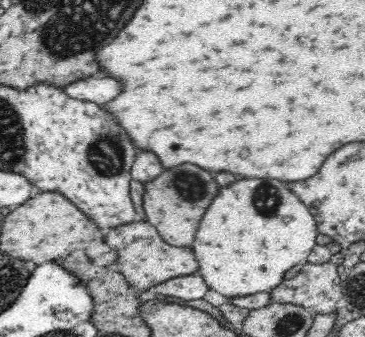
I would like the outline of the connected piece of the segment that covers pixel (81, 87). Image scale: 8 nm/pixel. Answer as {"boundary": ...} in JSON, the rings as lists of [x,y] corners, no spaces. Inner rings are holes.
{"boundary":[[[97,73],[93,77],[87,77],[83,81],[75,81],[71,85],[67,85],[63,91],[73,97],[73,99],[81,99],[81,101],[93,101],[93,103],[107,103],[113,97],[119,95],[119,83],[111,77],[105,77],[105,73]]]}

